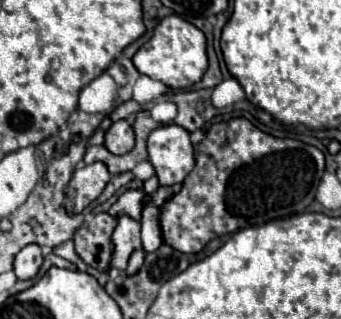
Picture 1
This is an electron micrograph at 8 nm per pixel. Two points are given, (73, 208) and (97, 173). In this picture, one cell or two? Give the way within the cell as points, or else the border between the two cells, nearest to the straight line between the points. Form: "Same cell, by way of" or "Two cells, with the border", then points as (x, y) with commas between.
Same cell, by way of (76, 209), (78, 198)

